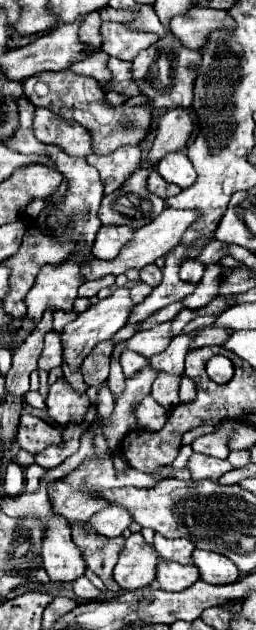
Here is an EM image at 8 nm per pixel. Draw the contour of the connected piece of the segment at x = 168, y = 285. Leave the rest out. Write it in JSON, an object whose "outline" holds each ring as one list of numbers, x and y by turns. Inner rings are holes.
{"outline":[[213,232,203,236,203,238,197,238,193,242,193,246,175,246,175,250,171,250,171,254,167,254,167,264,163,266,163,282,151,292,149,298,145,298,145,302,141,302,139,306,135,306,131,310,131,316,127,318,127,326,133,326,137,324,137,316,151,316,153,310,159,310,171,303,181,301,189,294,193,293,199,283,196,285,189,285,187,282,181,282,179,280,179,266,183,262,183,256,187,250,195,248,195,246,201,246,205,242,209,242,213,238]]}

